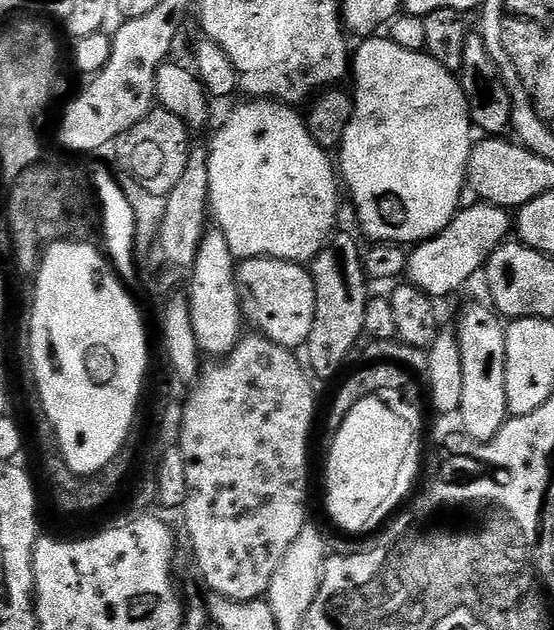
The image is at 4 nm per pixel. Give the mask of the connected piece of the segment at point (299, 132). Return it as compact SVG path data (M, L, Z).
M248 99L245 102L225 119L224 126L213 135L207 146L208 207L215 228L226 235L226 243L237 262L273 257L279 261L310 263L323 251L337 228L342 189L333 158L331 161L328 158L331 156L314 143L307 120L301 114L299 117L293 106L271 99Z

